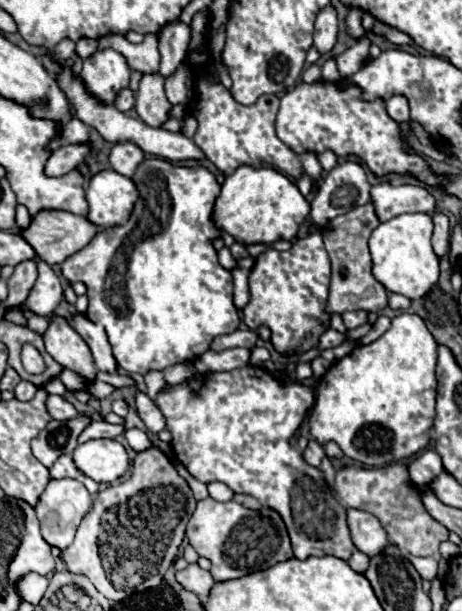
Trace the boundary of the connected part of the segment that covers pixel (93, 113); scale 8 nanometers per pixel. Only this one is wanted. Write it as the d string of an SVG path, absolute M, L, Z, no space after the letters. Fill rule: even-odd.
M62 69L60 75L58 75L58 85L60 89L66 93L66 97L70 99L70 103L76 107L76 113L78 117L92 125L106 141L110 143L120 143L120 141L132 141L136 143L144 153L150 153L150 155L156 155L156 157L164 157L168 161L184 161L184 159L202 159L204 153L196 147L196 143L192 139L188 139L186 135L182 133L170 133L166 129L154 129L154 127L148 127L144 121L140 119L132 119L132 117L126 117L122 111L118 111L114 105L102 105L96 97L88 95L80 77L74 77L70 69Z

